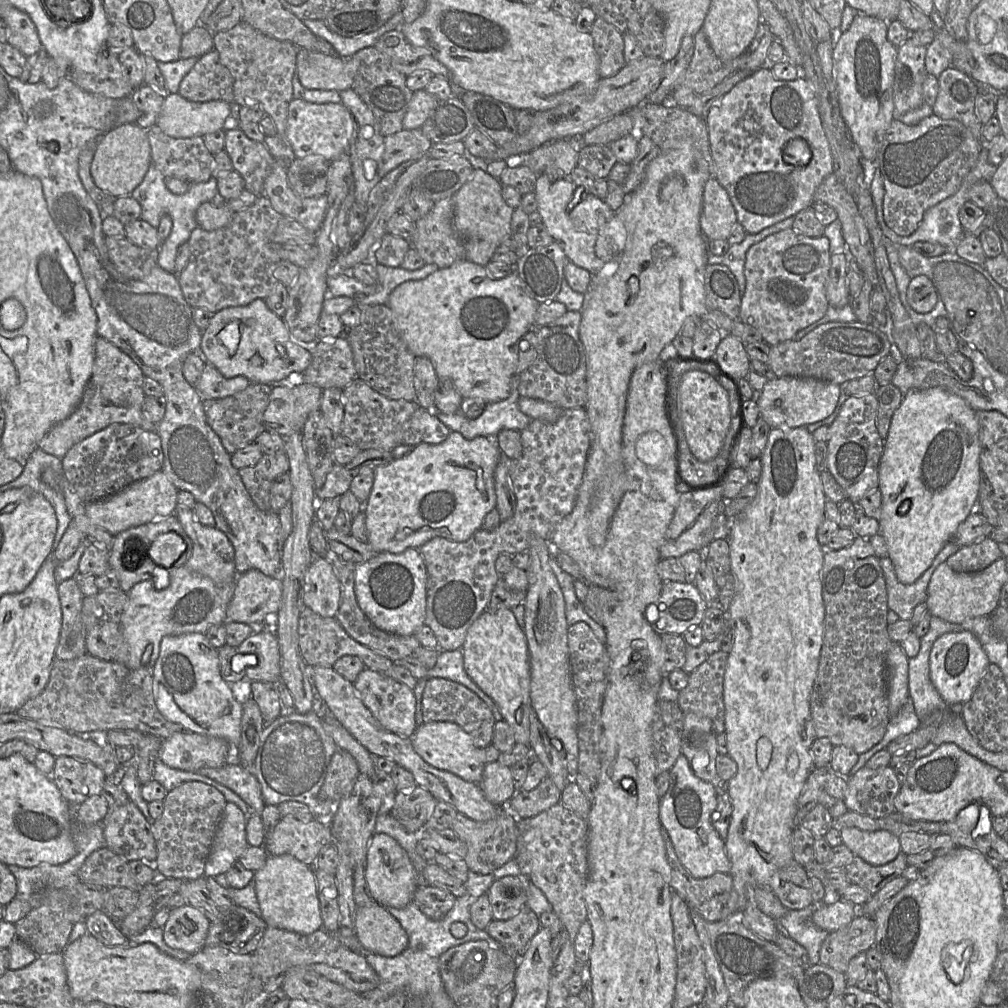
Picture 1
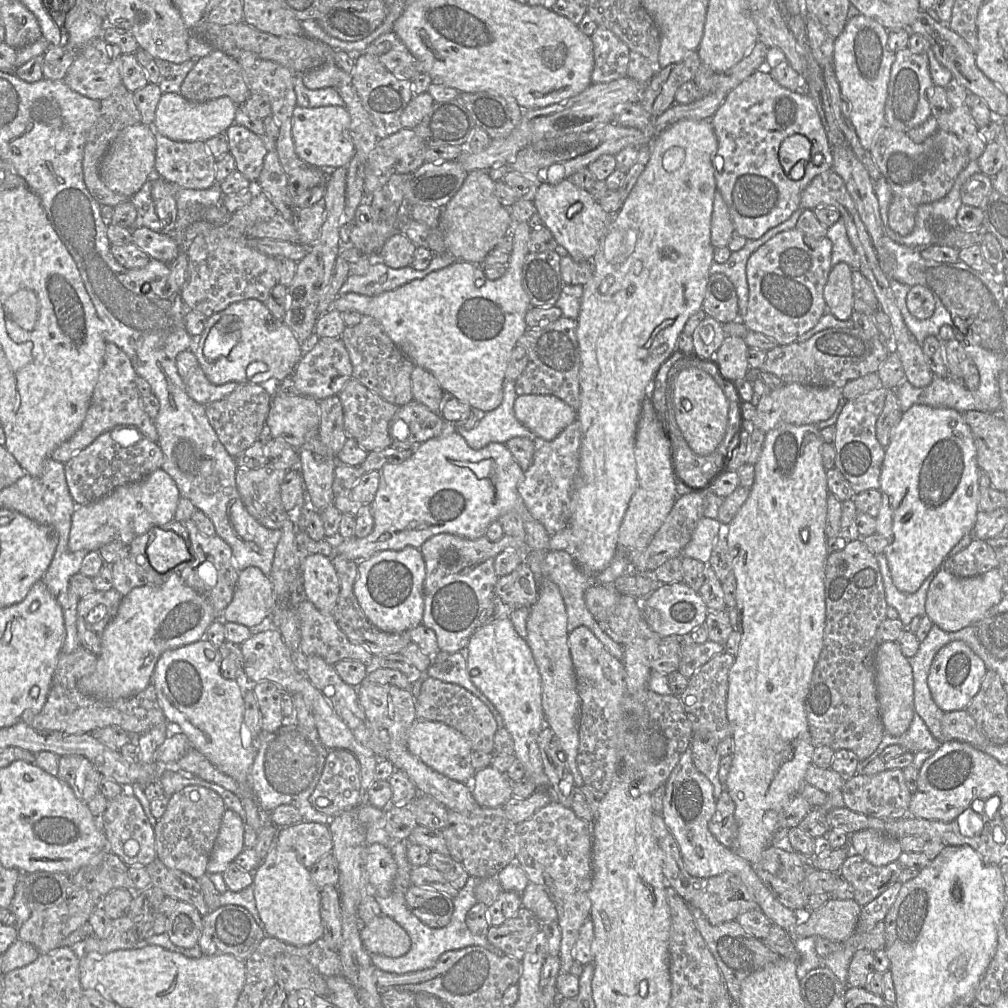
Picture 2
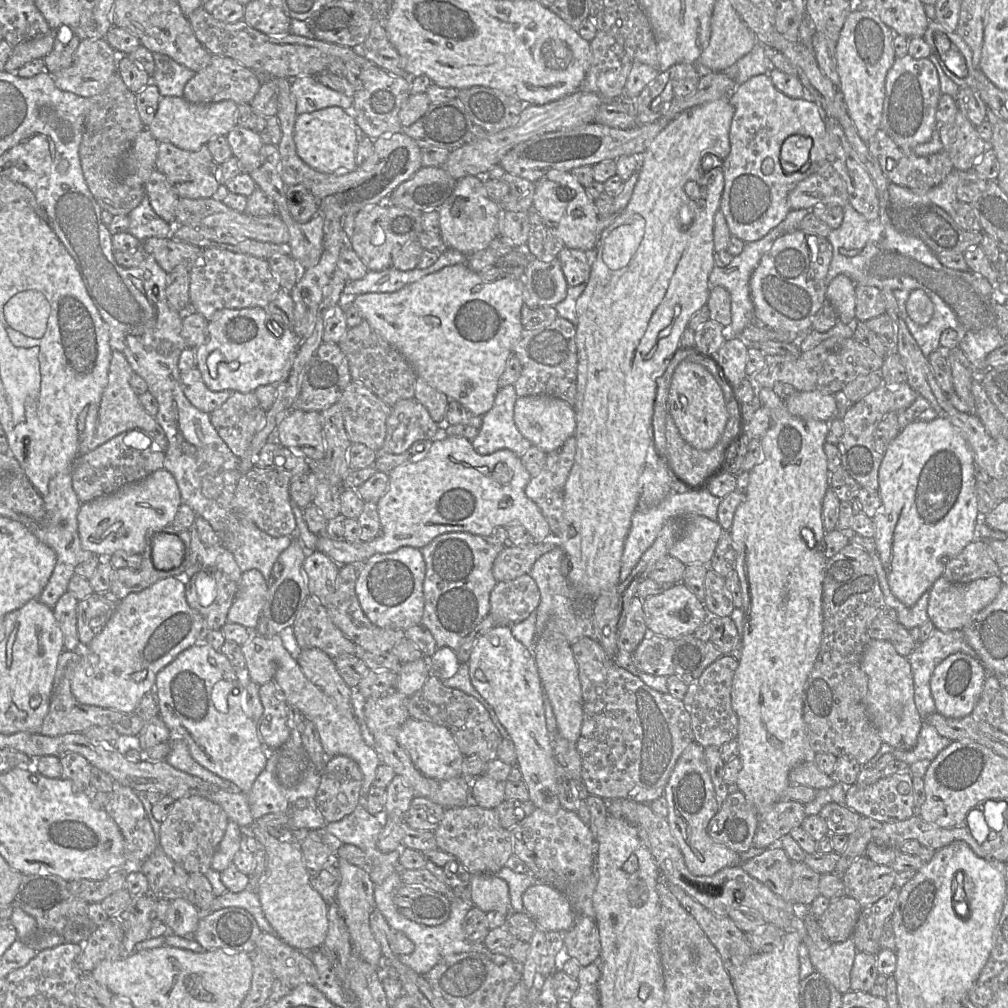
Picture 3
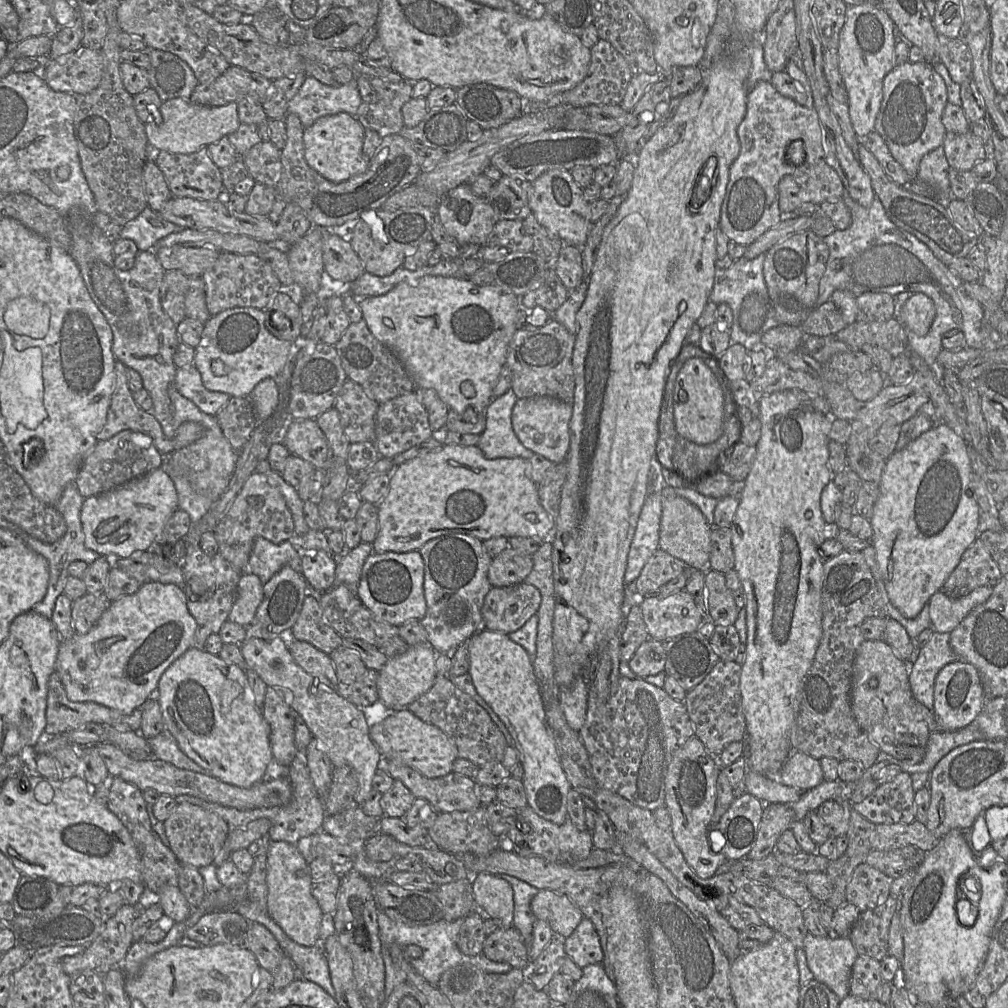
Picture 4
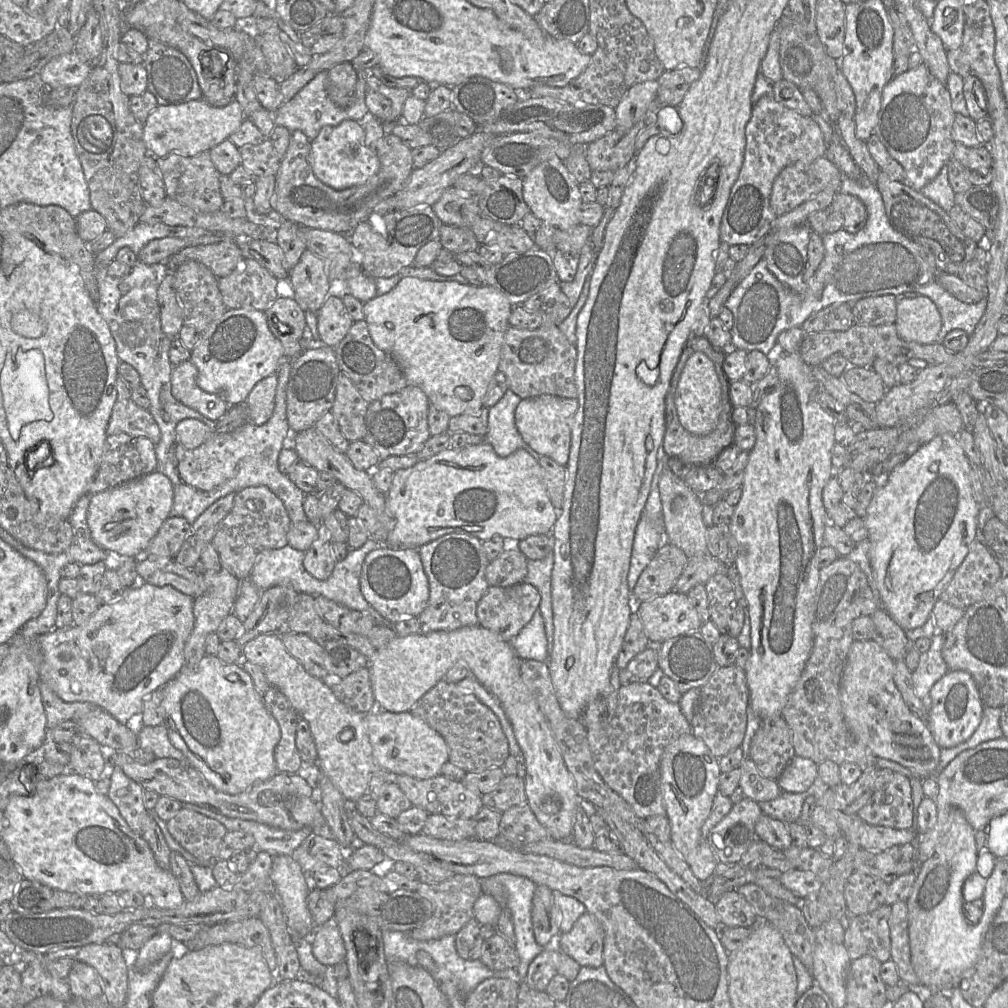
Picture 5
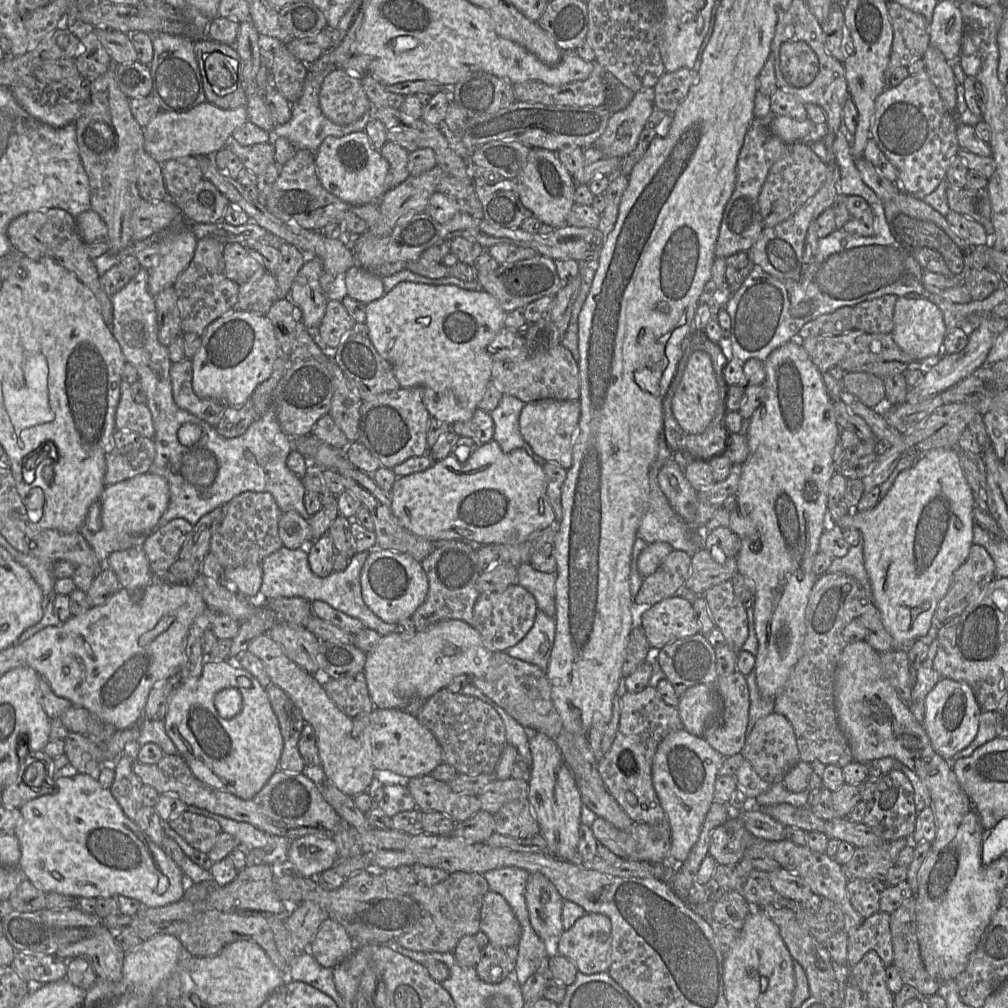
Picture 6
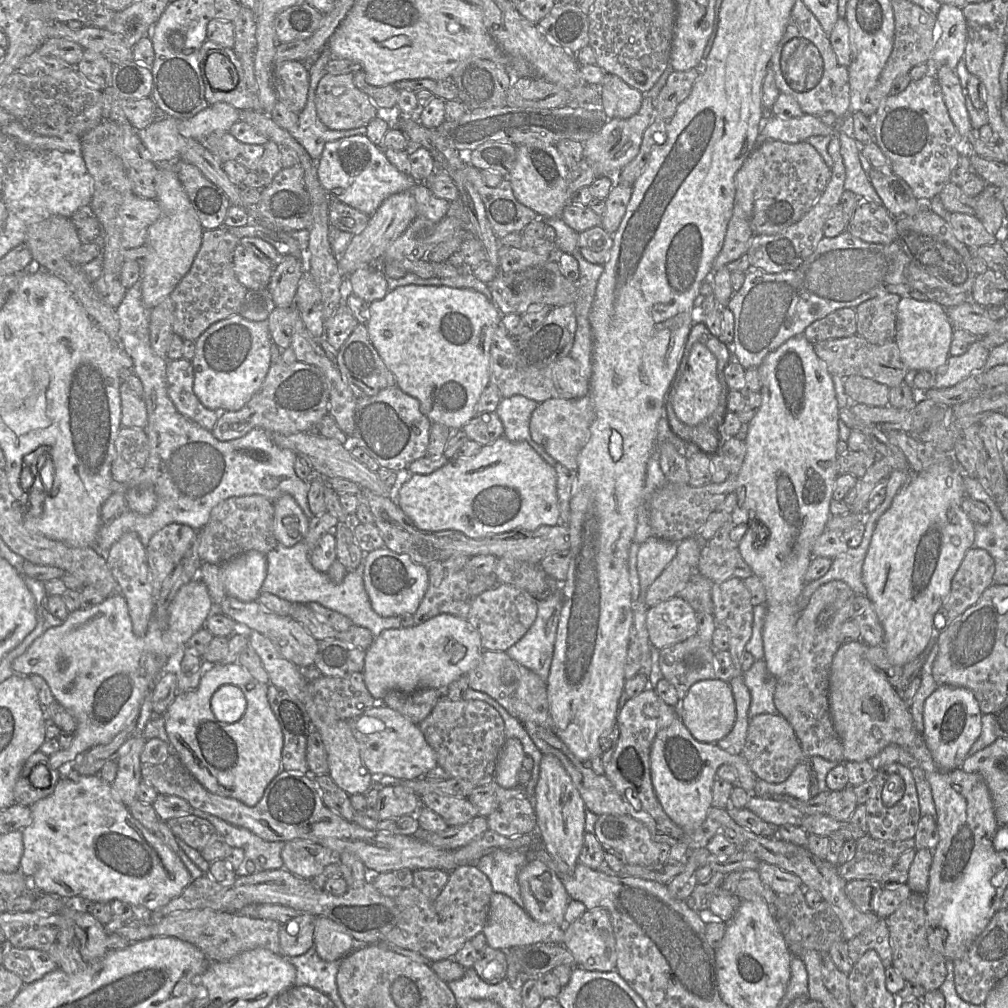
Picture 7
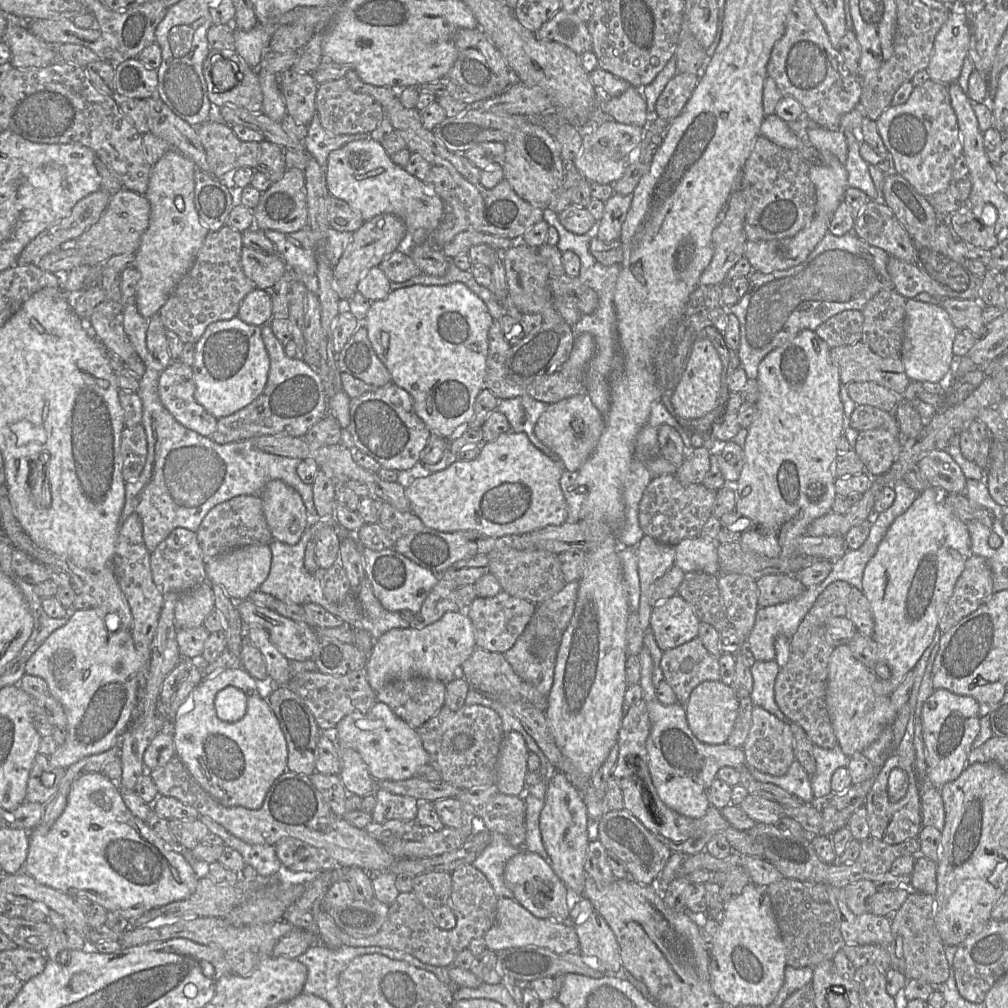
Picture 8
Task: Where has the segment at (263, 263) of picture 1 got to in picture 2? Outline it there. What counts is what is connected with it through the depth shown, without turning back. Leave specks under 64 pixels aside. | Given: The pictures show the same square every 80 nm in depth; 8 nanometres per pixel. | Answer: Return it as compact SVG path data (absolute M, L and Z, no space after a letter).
M255 189L250 203L231 213L226 223L215 226L208 234L196 236L187 245L188 277L181 290L187 309L201 312L209 318L232 303L248 299L265 302L268 299L271 290L278 284L274 257L250 248L246 239L249 228L271 219L277 213L267 194Z

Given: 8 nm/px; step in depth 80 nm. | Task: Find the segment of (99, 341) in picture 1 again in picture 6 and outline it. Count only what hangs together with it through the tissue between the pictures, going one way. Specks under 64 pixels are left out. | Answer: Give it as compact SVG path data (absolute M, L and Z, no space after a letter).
M121 381L120 400L115 413L116 430L127 430L146 438L155 434L151 412L146 404L135 402L131 384Z

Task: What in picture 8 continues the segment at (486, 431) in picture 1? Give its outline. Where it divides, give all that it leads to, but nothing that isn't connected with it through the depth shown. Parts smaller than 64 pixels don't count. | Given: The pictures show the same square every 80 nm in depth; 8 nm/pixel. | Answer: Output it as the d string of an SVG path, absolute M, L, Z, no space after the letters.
M525 394L499 400L496 409L507 417L511 431L525 433L533 445L546 456L555 462L560 462L559 456L544 445L534 432L536 422L548 406L549 404Z

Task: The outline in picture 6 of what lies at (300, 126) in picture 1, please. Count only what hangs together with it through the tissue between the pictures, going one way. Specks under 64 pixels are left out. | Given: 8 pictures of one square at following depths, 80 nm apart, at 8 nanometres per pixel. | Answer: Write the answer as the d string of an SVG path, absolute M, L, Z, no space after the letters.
M364 130L341 137L326 137L315 152L314 160L322 186L351 206L378 202L386 192L389 163L371 146Z

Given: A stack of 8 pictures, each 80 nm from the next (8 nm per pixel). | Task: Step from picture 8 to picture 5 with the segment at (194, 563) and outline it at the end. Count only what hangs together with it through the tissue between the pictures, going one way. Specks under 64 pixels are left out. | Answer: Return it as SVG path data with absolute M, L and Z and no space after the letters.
M168 517L151 540L143 556L175 560L190 530L191 524L185 518Z

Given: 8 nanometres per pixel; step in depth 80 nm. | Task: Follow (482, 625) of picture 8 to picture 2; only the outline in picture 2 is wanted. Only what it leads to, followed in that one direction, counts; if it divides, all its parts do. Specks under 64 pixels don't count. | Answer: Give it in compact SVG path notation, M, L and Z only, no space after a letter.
M526 561L498 579L494 595L517 608L531 607L539 594L539 582Z

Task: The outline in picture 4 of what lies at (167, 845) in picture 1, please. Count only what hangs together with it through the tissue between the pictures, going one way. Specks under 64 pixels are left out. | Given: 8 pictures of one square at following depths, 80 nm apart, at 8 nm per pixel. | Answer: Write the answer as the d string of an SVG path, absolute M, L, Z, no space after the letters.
M178 803L163 823L169 848L177 860L197 869L213 863L229 833L229 825L220 816L191 803Z

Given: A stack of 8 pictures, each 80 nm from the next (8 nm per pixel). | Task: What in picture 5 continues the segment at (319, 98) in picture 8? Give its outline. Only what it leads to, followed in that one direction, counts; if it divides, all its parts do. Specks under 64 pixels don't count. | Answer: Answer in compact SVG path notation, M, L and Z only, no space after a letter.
M349 62L328 70L327 95L340 108L350 107L355 101L358 73Z

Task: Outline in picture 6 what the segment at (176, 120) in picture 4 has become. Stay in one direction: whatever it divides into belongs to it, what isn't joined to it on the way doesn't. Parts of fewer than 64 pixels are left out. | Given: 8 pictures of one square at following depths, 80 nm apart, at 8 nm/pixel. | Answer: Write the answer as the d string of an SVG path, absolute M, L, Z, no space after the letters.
M208 101L186 112L160 110L143 128L143 148L159 164L184 156L214 155L226 146L232 132L247 120L244 106L222 109Z

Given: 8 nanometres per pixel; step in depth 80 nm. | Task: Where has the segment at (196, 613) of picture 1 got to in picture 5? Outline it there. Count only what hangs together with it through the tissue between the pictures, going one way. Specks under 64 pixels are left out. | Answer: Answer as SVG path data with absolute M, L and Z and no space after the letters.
M139 582L135 586L126 588L118 599L107 604L101 604L98 610L83 625L71 625L68 628L53 629L35 638L41 652L41 663L39 668L41 682L46 682L63 701L92 703L109 713L120 723L132 728L142 711L145 699L152 692L162 690L162 688L176 677L185 666L184 648L195 624L193 601L194 598L180 592L170 585L158 587L149 583Z

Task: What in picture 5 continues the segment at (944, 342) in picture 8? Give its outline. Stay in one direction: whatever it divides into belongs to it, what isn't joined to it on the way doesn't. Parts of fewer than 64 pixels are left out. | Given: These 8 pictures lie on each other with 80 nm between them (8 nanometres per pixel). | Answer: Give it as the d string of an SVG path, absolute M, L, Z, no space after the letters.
M919 295L897 301L895 325L902 340L929 345L936 343L942 320L934 302Z

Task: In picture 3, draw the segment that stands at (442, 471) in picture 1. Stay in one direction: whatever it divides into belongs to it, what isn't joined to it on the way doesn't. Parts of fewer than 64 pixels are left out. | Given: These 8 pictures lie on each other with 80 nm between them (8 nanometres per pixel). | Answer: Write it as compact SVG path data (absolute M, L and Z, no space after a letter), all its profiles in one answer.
M447 436L434 440L427 452L416 454L410 462L392 469L389 473L389 486L376 502L380 519L380 533L369 541L348 542L319 536L316 550L334 560L339 566L343 564L363 565L366 560L379 553L390 553L403 546L422 548L436 536L446 532L468 532L482 537L489 536L498 526L522 524L532 536L534 543L545 541L551 533L550 526L537 504L525 493L525 488L532 478L521 459L508 449L498 450L492 454L478 454L471 442L464 437Z

